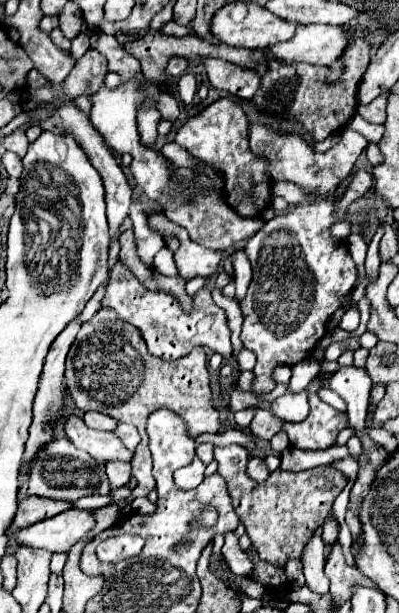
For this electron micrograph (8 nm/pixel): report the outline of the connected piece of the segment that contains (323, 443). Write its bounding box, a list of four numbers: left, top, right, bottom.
[282,381,348,451]

